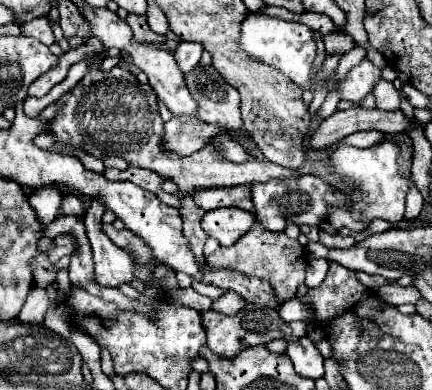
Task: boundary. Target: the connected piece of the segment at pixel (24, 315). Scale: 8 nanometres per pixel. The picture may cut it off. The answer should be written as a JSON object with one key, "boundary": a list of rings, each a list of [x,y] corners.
{"boundary":[[[34,286],[28,294],[28,300],[24,304],[24,310],[20,312],[20,320],[24,324],[40,324],[44,320],[44,314],[46,310],[50,308],[50,296],[48,296],[48,290],[46,288],[40,288],[40,286]]]}

